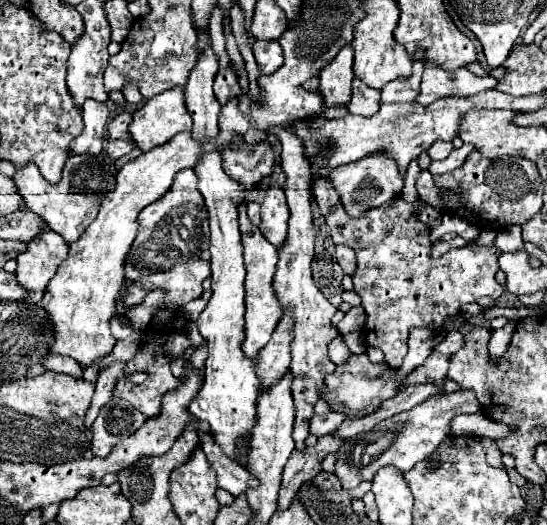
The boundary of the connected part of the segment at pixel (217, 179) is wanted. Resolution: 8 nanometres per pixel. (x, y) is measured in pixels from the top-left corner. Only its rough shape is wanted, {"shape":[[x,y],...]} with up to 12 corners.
{"shape":[[221,152],[195,174],[211,224],[213,296],[197,318],[205,382],[189,408],[231,458],[257,418],[243,342],[241,184]]}

